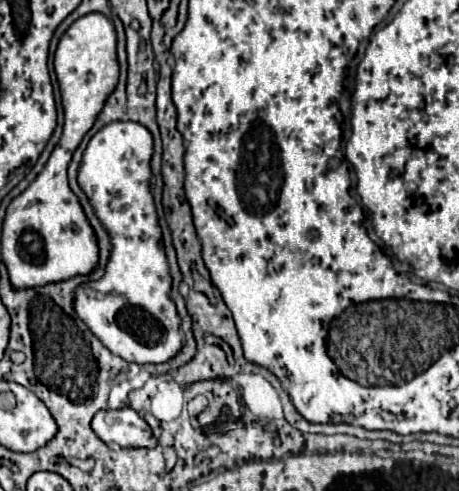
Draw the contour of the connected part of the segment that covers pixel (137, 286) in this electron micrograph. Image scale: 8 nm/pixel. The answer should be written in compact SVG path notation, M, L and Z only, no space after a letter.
M111 122L95 132L83 152L77 182L111 240L105 274L73 292L73 308L87 328L127 362L147 364L173 358L181 346L179 318L171 300L171 276L161 244L153 196L149 192L149 160L153 138L137 122Z

